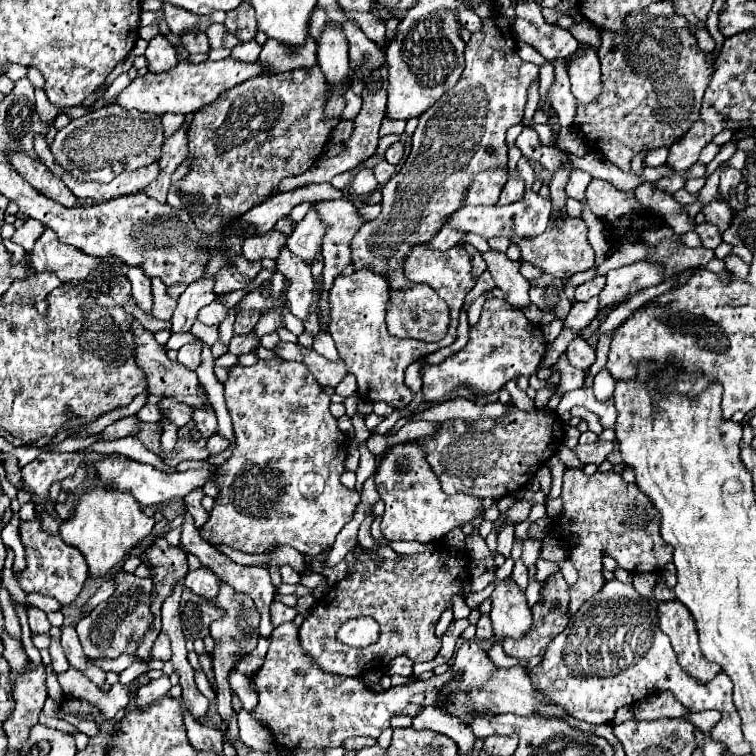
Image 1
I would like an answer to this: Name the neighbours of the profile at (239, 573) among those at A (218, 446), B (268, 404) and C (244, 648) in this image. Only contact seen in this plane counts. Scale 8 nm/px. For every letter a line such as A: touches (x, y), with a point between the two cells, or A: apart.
A: apart
B: touches (204, 539)
C: touches (251, 598)

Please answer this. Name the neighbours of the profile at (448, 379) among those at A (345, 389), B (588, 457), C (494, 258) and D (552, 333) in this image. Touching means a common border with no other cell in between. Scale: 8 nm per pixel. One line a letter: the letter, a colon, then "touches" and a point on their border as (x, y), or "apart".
A: apart
B: apart
C: touches (511, 306)
D: touches (543, 336)

